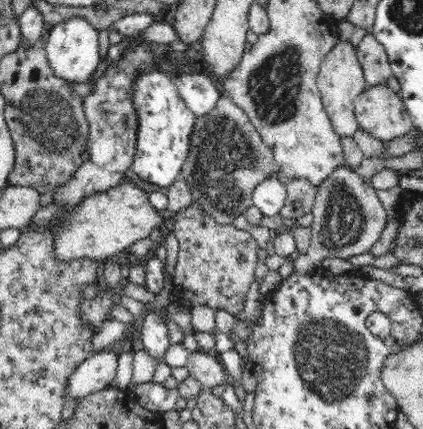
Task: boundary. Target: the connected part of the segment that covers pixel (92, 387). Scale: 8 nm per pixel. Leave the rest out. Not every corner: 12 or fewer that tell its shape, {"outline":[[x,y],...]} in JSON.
{"outline":[[94,352],[69,375],[64,402],[112,386],[117,354]]}

